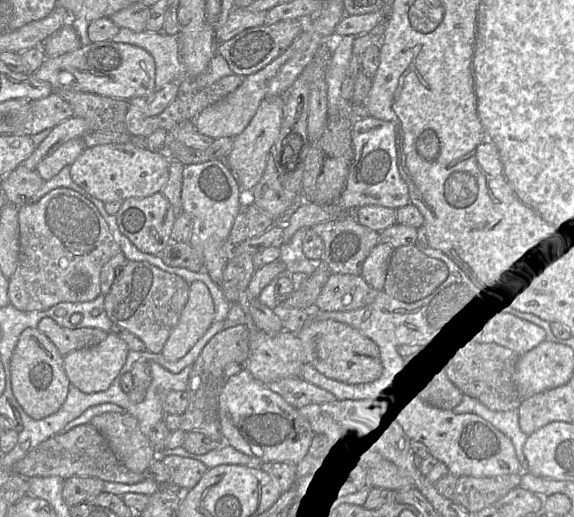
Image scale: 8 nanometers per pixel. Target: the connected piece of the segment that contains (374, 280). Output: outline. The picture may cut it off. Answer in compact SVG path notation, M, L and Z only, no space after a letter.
M380 242L369 253L363 263L362 276L365 281L377 291L384 291L385 280L390 260L395 248Z

